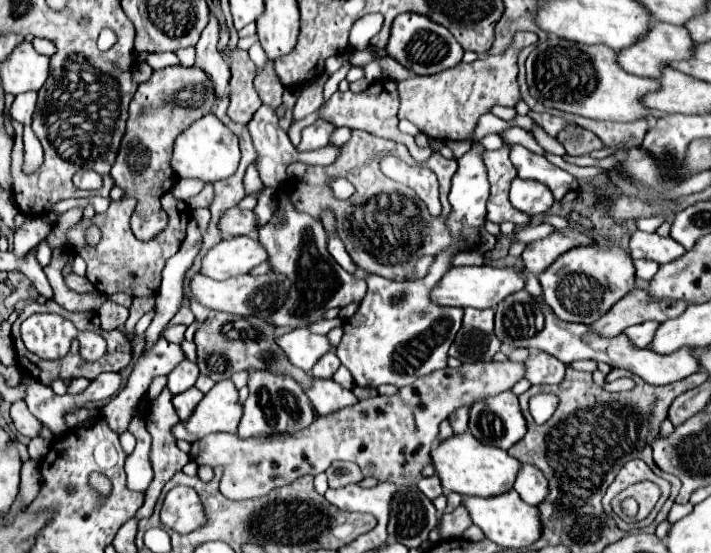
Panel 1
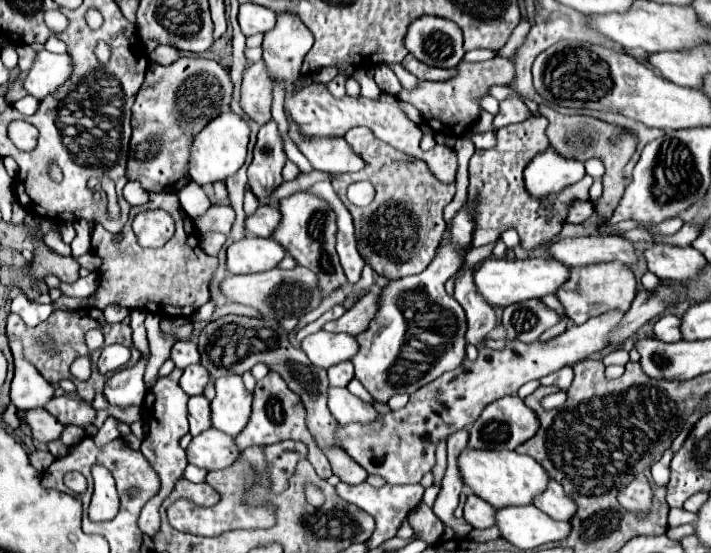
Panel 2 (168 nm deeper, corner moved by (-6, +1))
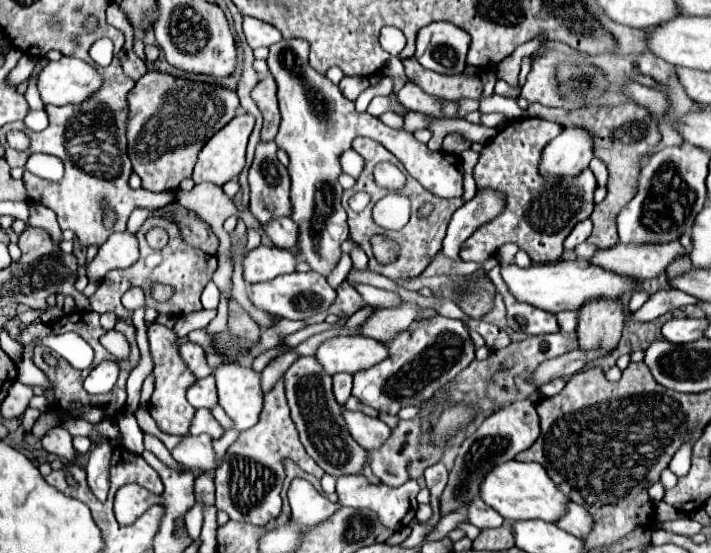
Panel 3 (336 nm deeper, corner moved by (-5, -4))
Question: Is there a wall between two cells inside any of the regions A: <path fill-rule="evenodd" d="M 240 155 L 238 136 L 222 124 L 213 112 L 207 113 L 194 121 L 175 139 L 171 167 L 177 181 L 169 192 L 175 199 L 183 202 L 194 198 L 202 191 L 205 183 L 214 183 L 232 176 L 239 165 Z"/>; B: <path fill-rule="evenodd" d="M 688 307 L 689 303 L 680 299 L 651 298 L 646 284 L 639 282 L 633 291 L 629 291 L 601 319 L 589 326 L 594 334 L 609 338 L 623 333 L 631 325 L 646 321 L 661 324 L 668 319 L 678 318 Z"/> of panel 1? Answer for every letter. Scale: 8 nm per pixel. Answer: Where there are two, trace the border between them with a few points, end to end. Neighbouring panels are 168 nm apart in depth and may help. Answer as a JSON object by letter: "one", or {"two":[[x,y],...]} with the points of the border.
{"A":{"two":[[177,178],[193,177],[200,178],[205,182]]},"B":"one"}

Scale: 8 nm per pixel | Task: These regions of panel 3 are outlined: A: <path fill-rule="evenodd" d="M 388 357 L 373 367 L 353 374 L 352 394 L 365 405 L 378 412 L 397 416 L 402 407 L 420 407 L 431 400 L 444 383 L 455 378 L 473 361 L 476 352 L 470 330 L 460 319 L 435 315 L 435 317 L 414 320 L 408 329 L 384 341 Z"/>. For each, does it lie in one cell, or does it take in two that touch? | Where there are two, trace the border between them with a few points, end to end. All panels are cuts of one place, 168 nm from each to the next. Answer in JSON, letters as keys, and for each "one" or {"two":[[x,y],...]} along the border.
{"A":"one"}

